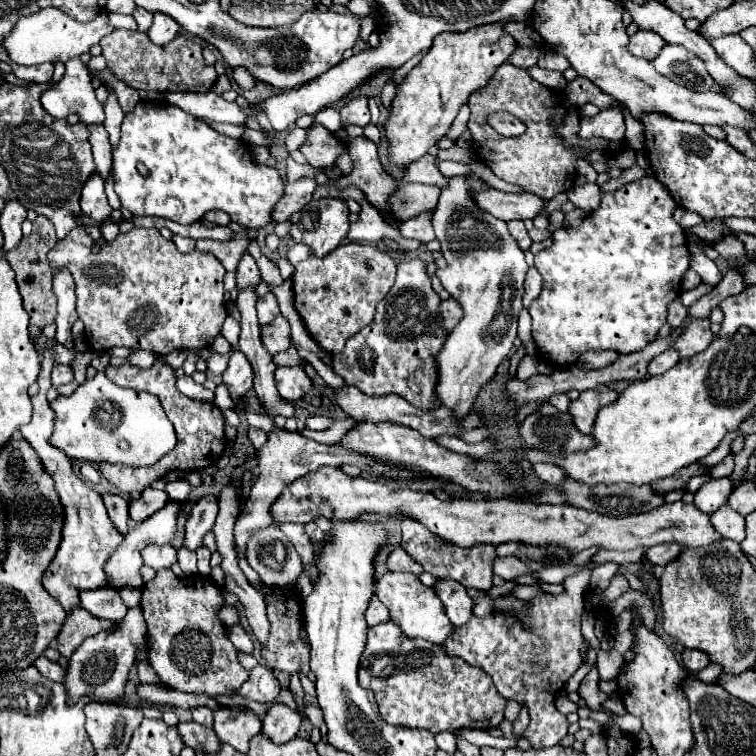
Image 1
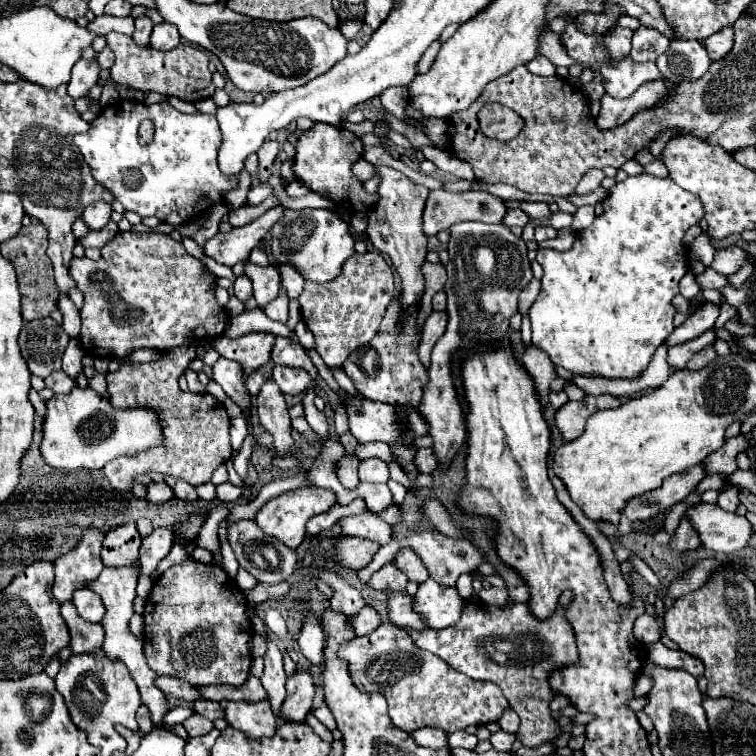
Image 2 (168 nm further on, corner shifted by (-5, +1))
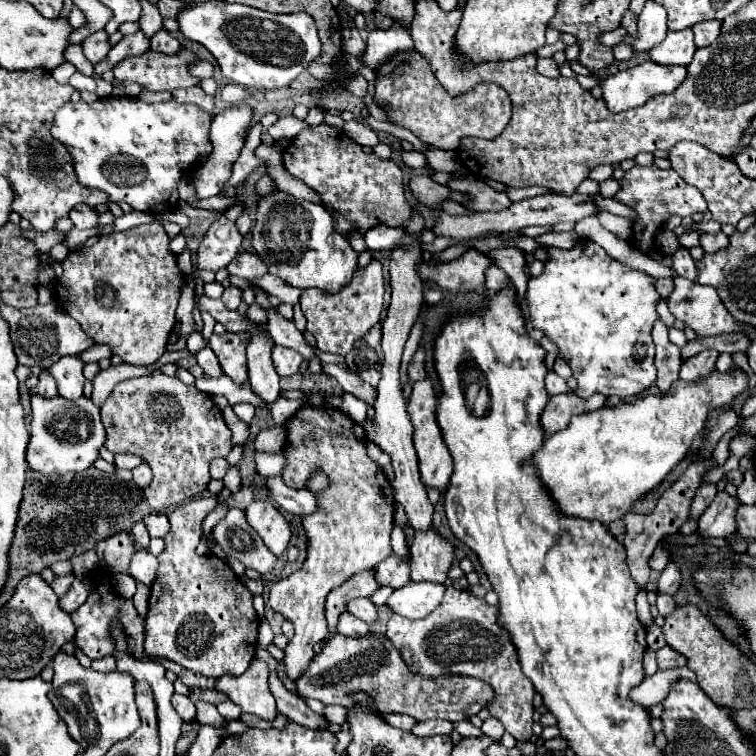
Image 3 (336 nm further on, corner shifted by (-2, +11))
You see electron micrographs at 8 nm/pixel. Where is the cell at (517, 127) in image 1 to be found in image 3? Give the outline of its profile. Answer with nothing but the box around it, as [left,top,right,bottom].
[376,49,512,151]

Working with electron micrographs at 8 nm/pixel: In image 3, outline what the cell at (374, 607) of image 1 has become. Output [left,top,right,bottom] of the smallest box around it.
[338,613,370,637]

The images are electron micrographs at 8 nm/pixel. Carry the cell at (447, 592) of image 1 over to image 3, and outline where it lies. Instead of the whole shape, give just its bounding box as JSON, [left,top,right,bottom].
[386,581,444,619]

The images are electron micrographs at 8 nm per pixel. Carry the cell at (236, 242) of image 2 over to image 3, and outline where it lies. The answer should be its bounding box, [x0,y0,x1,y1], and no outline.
[196,215,242,273]

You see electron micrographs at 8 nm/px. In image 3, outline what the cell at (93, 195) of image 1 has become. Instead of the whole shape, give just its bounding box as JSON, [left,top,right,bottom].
[68,205,98,229]

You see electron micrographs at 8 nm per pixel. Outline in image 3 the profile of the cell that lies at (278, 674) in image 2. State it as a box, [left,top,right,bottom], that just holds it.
[256,649,328,729]

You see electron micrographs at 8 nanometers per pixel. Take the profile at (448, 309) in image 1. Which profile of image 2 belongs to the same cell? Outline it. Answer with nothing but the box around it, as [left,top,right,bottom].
[419,311,447,367]

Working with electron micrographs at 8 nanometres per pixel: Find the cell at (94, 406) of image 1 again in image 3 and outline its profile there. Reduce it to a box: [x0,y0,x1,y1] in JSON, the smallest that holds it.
[26,397,106,477]

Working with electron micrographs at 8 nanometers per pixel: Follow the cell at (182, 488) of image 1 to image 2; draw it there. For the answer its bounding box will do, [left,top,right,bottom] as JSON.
[147,481,175,503]

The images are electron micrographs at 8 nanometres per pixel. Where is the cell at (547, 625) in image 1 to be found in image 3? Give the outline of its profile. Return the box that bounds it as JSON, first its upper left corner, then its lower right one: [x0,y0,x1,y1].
[386,587,534,741]

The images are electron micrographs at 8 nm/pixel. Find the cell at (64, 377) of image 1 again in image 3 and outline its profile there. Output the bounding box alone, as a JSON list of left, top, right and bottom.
[30,371,56,397]

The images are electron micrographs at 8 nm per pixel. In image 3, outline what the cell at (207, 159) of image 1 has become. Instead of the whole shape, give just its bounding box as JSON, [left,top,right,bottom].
[52,97,212,215]

